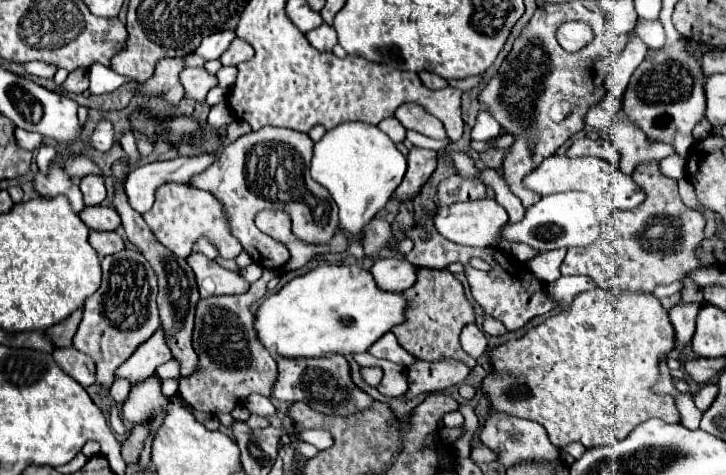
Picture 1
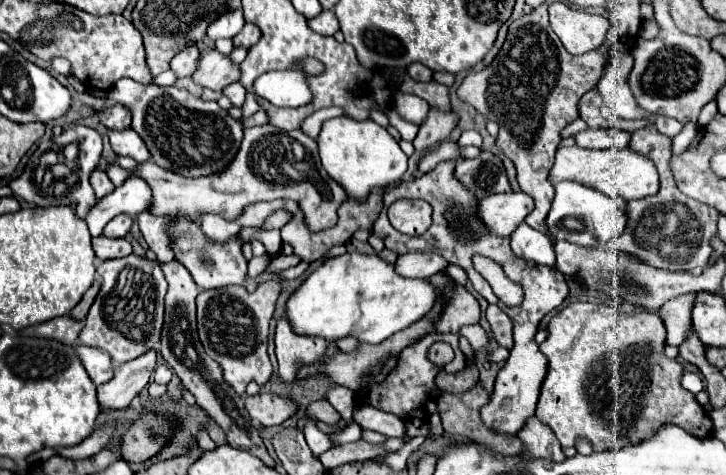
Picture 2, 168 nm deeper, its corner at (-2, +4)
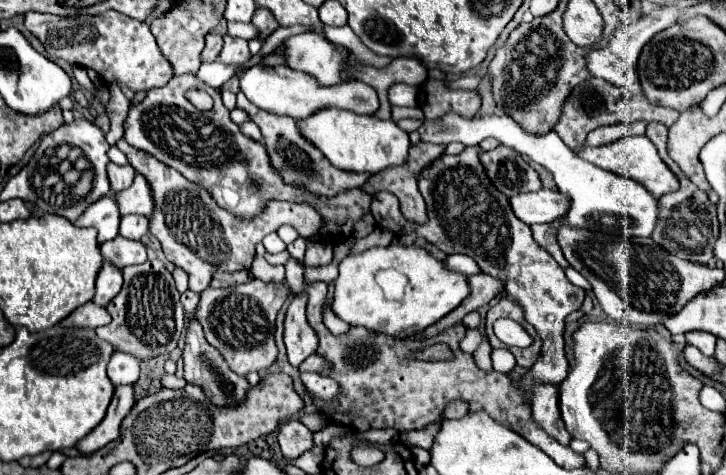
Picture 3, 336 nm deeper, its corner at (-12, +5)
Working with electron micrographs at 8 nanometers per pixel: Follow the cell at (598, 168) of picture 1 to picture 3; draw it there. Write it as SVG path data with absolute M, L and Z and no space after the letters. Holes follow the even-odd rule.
M626 136L622 140L616 140L612 144L598 146L598 148L584 146L578 152L578 156L596 164L598 168L606 168L608 172L616 172L616 174L622 174L622 176L636 180L638 184L644 184L644 188L648 188L648 192L652 192L652 196L656 196L656 198L664 196L668 192L674 192L678 188L678 178L662 162L662 158L656 152L656 146L646 136Z

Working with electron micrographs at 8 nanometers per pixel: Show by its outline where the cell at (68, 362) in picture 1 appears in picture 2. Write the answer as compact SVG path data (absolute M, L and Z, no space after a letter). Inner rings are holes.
M78 345L76 349L78 349L78 355L80 355L90 379L94 381L94 385L102 385L114 377L112 357L106 351L94 349L94 347L84 347L84 345Z

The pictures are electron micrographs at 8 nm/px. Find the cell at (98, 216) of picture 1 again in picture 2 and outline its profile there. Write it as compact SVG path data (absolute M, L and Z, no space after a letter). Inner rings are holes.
M118 215L118 217L114 217L114 219L106 225L104 235L106 235L106 237L116 237L116 239L126 237L126 235L130 233L130 229L132 229L132 223L134 223L134 219L132 219L130 215Z

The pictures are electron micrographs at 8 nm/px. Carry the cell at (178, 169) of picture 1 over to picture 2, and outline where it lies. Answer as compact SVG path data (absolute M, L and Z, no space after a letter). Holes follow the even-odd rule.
M130 177L122 187L116 187L110 195L96 201L86 215L86 223L90 227L92 237L100 237L106 223L120 213L140 215L150 205L150 187L136 177Z

